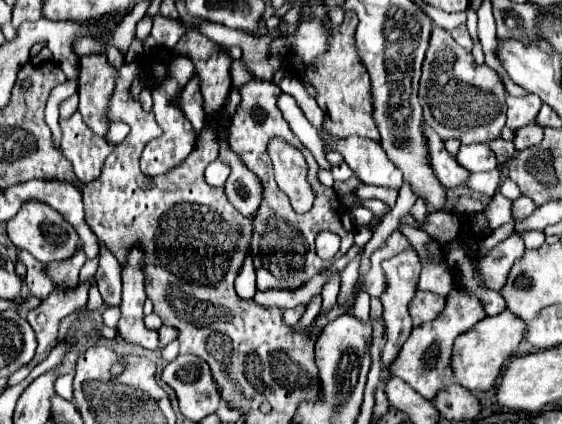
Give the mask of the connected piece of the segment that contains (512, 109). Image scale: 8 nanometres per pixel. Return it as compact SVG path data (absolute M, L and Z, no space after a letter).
M528 94L522 98L508 96L506 102L508 102L508 120L506 120L506 126L502 130L502 138L514 140L518 128L534 122L534 118L538 116L538 110L542 106L542 100L534 94Z

